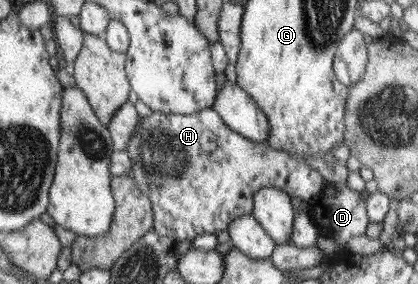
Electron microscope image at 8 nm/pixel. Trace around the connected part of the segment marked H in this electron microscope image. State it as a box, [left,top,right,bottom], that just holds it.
[125,108,324,241]

